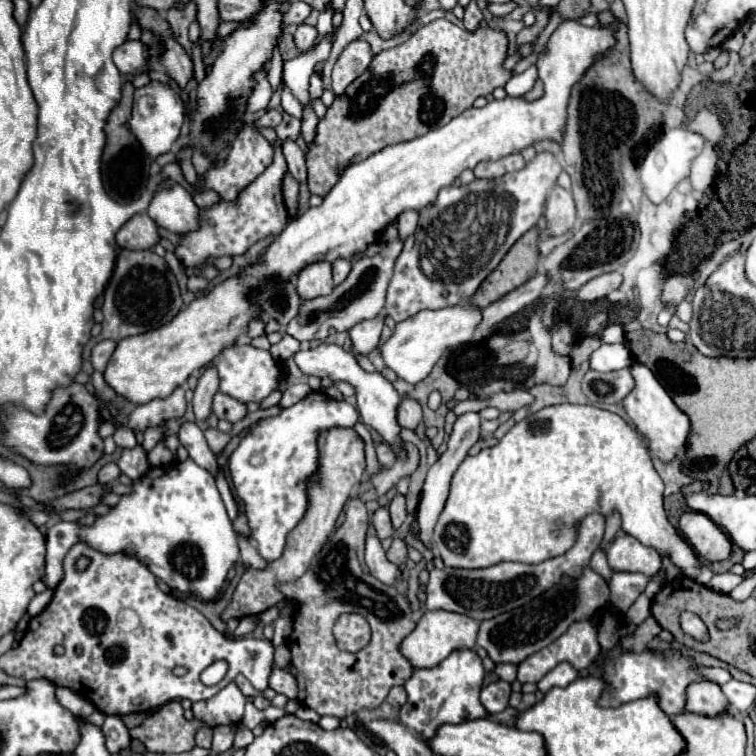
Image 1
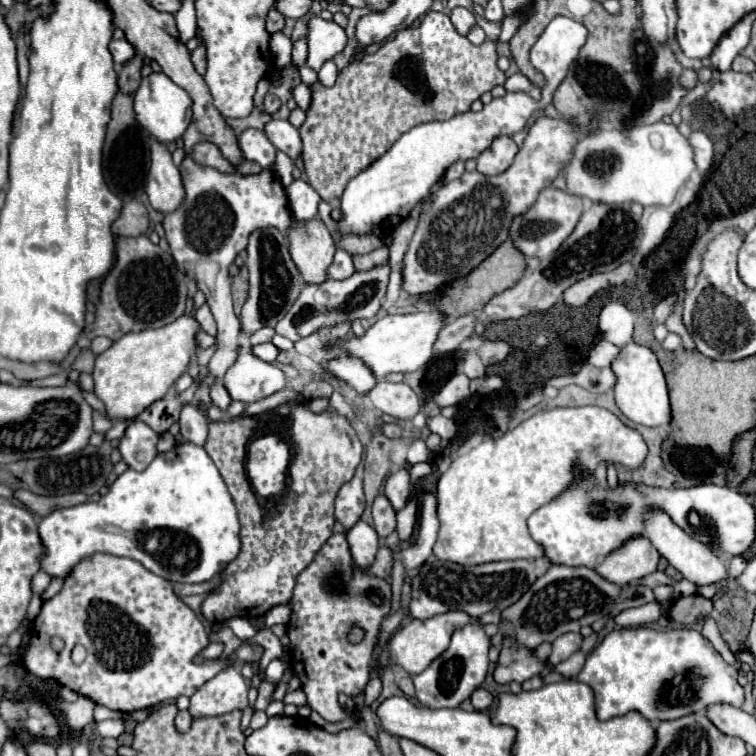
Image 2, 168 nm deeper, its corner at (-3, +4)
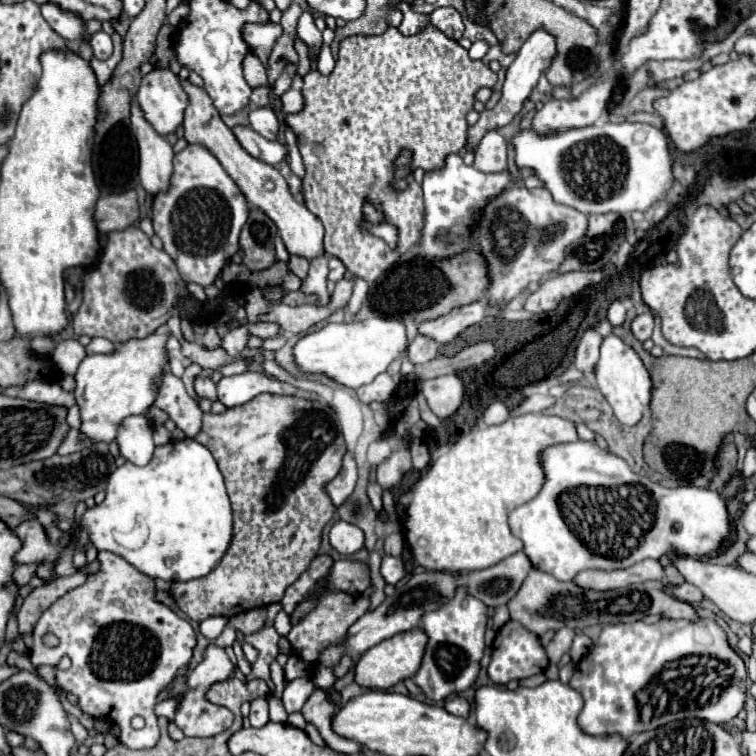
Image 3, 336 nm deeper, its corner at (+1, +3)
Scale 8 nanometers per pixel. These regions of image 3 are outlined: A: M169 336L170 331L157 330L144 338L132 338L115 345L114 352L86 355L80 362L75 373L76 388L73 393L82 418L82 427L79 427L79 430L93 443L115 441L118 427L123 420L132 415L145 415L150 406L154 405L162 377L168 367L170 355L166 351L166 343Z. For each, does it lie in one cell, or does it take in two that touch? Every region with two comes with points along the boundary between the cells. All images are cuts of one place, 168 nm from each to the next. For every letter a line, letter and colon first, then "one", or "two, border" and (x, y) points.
A: one

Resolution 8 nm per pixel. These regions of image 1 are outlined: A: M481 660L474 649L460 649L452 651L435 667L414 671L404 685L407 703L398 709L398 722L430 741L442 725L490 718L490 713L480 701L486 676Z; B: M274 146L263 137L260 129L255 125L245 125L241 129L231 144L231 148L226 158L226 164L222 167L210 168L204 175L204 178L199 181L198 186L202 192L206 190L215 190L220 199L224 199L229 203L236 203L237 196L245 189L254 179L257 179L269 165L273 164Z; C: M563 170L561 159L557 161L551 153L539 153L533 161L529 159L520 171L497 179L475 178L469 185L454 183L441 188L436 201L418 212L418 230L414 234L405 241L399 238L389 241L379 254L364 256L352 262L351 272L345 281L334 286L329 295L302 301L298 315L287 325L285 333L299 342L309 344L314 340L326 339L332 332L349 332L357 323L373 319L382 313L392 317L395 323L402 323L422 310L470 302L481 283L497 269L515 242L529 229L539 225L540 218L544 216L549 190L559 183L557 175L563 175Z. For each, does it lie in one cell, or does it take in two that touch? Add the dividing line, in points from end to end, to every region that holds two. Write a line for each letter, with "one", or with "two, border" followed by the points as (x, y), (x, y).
A: one
B: one
C: two, border (404, 241), (393, 263), (382, 306), (383, 312)

